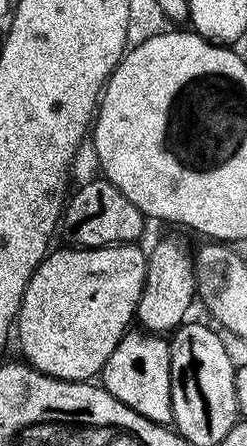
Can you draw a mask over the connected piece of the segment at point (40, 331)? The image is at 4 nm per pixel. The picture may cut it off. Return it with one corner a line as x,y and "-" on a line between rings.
134,243
70,250
74,251
51,250
32,273
18,310
16,339
18,335
21,358
40,373
69,383
84,383
101,372
108,357
112,357
112,349
116,349
122,336
131,330
146,284
148,255

